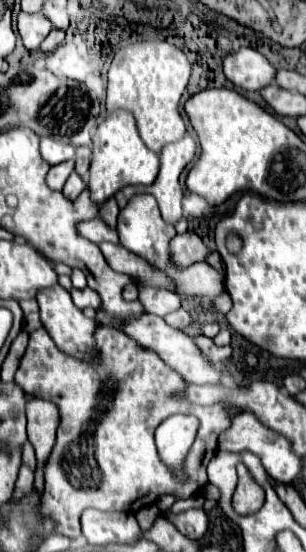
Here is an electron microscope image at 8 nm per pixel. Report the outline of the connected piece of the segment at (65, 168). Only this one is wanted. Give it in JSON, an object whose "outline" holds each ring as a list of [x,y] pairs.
{"outline":[[[70,159],[70,161],[64,161],[64,163],[58,163],[58,165],[54,165],[54,167],[50,167],[48,177],[46,177],[48,187],[52,187],[52,189],[56,189],[56,191],[62,191],[64,183],[66,183],[66,179],[70,177],[72,171],[74,171],[74,161],[72,161],[72,159]]]}

